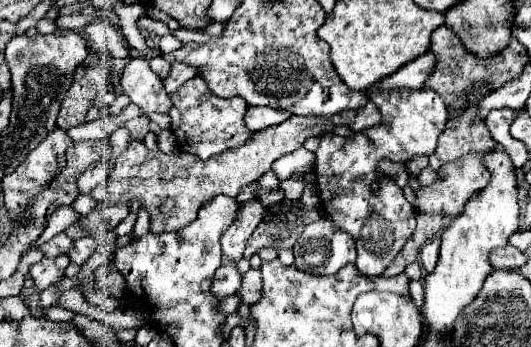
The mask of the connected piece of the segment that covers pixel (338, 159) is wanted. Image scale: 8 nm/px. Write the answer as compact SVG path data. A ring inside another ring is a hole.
M370 90L370 100L380 108L382 122L370 130L362 130L352 136L324 134L316 152L316 186L320 190L320 214L334 222L336 228L348 232L356 240L356 268L366 276L378 276L390 266L398 250L406 244L416 230L414 206L404 198L394 178L376 172L376 164L382 158L392 162L408 162L414 156L432 156L436 140L446 128L448 114L446 104L434 90ZM380 182L380 190L372 190L370 184Z

